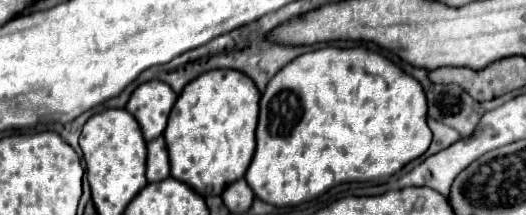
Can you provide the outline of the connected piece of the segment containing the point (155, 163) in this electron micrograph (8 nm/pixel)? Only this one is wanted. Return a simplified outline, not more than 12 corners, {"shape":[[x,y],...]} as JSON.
{"shape":[[163,136],[147,144],[147,180],[169,176]]}

